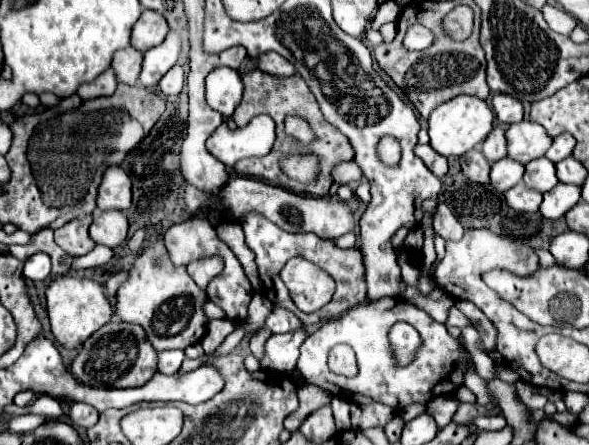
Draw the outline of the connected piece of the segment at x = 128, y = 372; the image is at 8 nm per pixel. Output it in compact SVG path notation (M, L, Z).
M113 319L85 341L71 365L71 371L77 379L81 379L81 383L97 389L139 387L157 373L157 351L149 343L143 327Z

